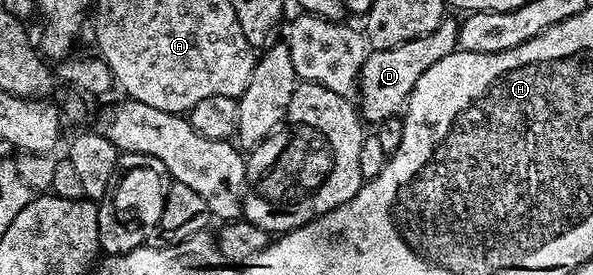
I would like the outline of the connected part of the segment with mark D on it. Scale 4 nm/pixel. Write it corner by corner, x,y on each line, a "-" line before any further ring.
446,17
429,35
407,41
403,45
395,45
382,51
370,50
363,61
359,80
359,114
366,124
378,125
393,116
404,112
409,94
415,89
415,81
435,65
435,61
443,61
451,52
458,50
458,20

